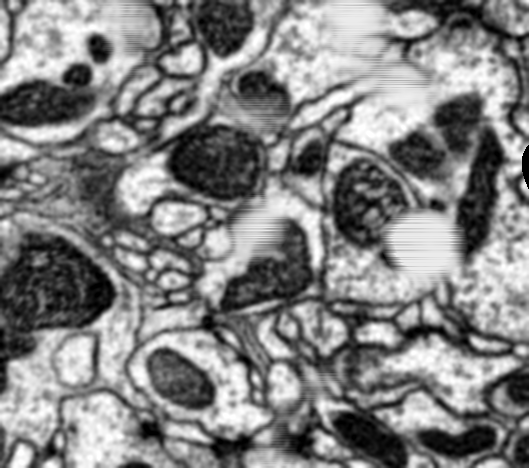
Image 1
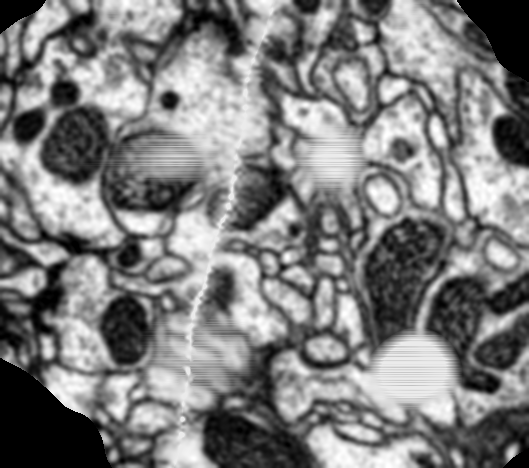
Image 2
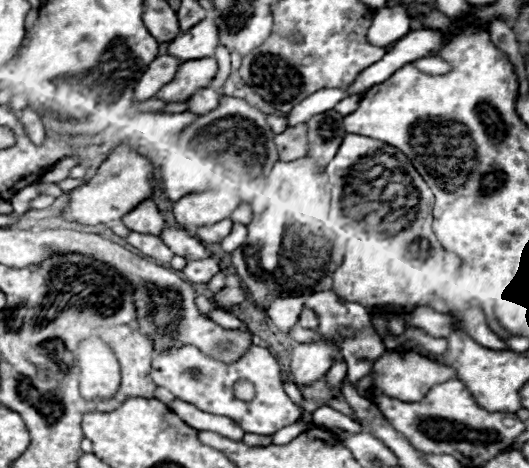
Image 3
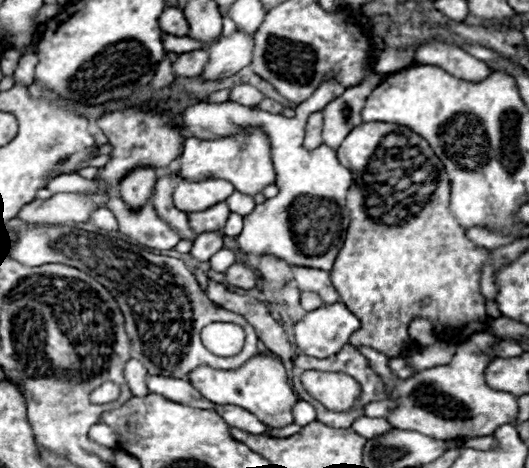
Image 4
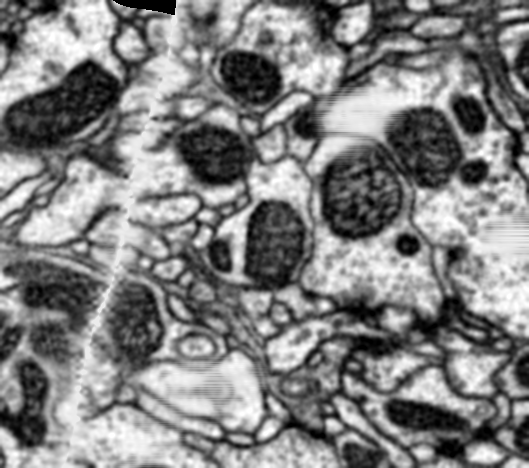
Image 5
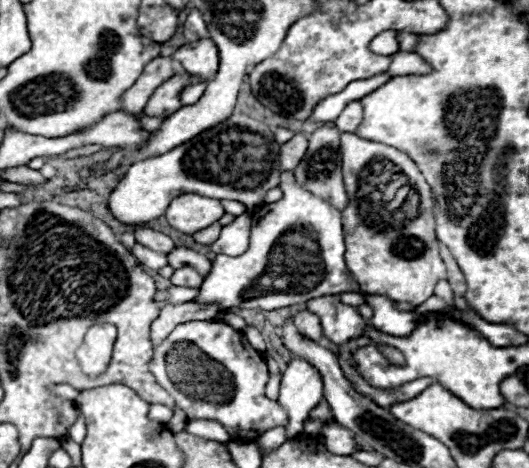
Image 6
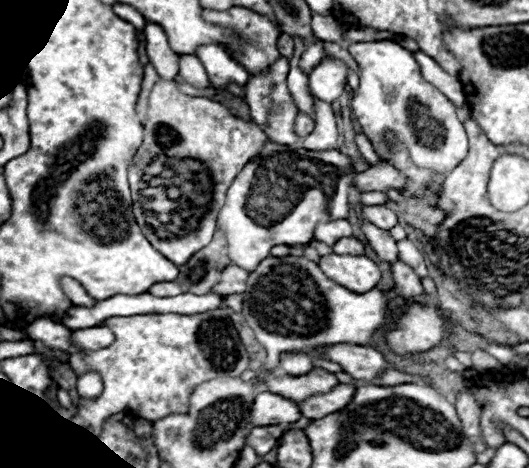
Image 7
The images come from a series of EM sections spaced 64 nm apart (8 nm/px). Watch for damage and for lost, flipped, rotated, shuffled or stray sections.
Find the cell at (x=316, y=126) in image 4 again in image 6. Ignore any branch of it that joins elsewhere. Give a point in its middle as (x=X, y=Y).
(x=292, y=153)

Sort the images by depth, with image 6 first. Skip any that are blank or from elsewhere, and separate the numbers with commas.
6, 1, 7, 3, 5, 2, 4

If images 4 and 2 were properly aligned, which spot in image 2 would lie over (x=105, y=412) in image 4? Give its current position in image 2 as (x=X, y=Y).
(x=516, y=240)

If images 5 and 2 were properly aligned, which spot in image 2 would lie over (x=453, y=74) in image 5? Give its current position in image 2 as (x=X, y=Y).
(x=5, y=168)

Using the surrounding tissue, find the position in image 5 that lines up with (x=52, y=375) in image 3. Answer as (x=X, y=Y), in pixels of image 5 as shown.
(x=24, y=396)

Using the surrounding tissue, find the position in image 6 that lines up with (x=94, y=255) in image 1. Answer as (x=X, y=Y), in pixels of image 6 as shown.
(x=111, y=249)

